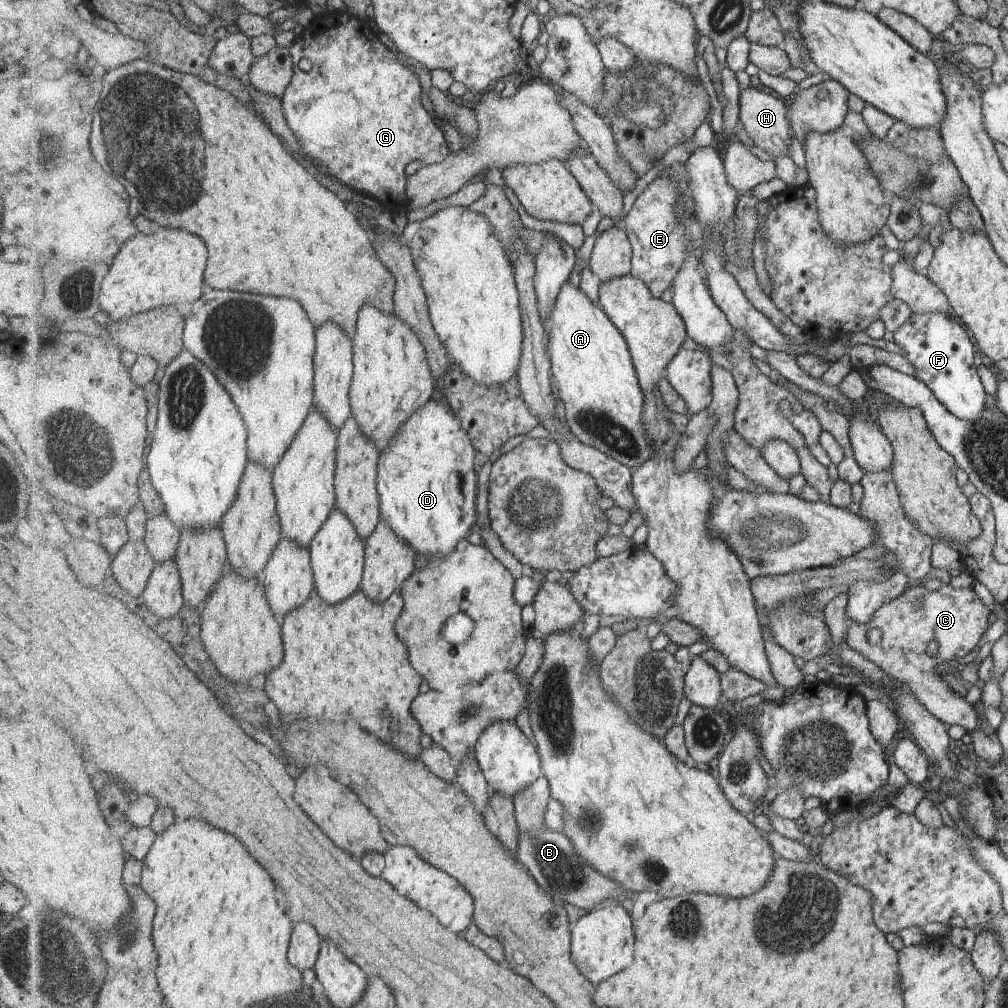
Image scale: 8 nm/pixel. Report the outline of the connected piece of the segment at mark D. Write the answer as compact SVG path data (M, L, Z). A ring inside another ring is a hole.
M438 397L413 413L399 436L381 449L377 479L380 516L418 555L442 557L470 534L478 520L475 458L474 442L462 420Z

